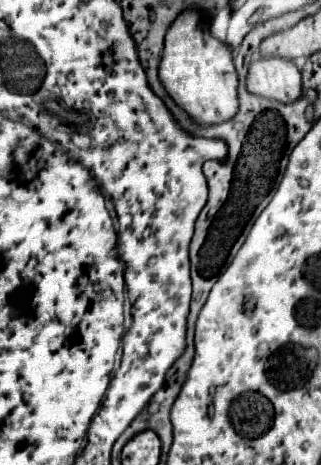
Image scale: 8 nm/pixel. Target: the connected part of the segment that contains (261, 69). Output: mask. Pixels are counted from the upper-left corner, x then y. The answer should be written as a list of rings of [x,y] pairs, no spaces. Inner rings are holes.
[[[260,56],[256,62],[252,62],[246,84],[252,94],[274,98],[280,102],[290,102],[302,96],[302,74],[298,66],[292,60],[282,60],[280,56]]]

